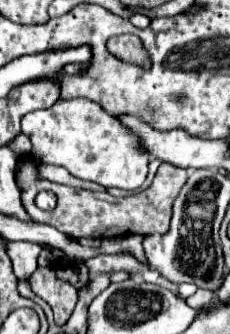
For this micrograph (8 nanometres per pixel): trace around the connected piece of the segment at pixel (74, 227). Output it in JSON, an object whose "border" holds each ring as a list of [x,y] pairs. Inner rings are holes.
{"border":[[[24,158],[18,162],[18,166],[24,166],[16,172],[16,180],[20,182],[20,186],[24,188],[22,194],[22,202],[24,208],[28,210],[30,218],[34,222],[44,222],[54,226],[56,230],[72,236],[72,238],[116,238],[118,234],[164,234],[168,230],[170,224],[170,216],[172,216],[172,202],[176,200],[176,194],[180,192],[180,188],[184,186],[184,180],[188,180],[186,172],[180,168],[174,168],[169,163],[163,162],[154,176],[154,182],[136,194],[130,194],[126,198],[114,198],[108,192],[92,192],[92,190],[76,190],[70,186],[62,186],[62,184],[52,184],[46,180],[38,180],[36,178],[36,164],[30,158]],[[40,190],[52,190],[58,198],[58,204],[54,210],[44,212],[40,210],[34,200],[36,194]]]}

